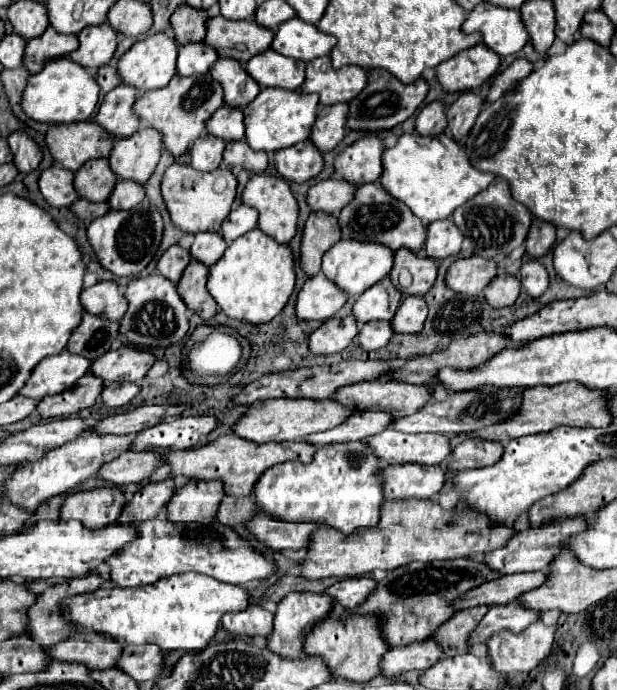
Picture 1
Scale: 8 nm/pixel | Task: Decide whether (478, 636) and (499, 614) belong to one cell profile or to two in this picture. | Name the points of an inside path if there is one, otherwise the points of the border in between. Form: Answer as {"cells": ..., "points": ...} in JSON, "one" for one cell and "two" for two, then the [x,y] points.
{"cells":"one","points":[[484,622]]}

